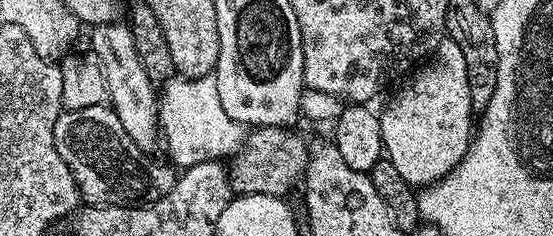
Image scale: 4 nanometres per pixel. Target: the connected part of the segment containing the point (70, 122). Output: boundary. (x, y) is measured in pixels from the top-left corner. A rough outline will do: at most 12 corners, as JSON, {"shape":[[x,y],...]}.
{"shape":[[105,103],[63,111],[60,158],[90,206],[141,206],[176,176]]}

